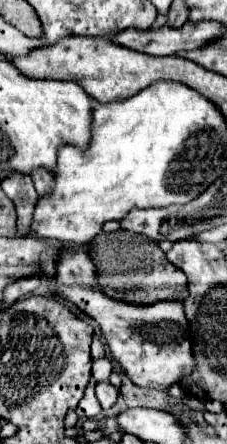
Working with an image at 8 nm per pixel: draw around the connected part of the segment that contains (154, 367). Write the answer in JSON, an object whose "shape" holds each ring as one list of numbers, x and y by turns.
{"shape":[[61,286,57,288,65,300,73,302,79,310,91,316,109,346,111,358,123,368,129,380,143,388,167,390,171,384,179,382,181,376,189,374,195,368,189,342,189,326,179,300,161,300,155,304,129,304,115,300,101,290,89,286]]}

